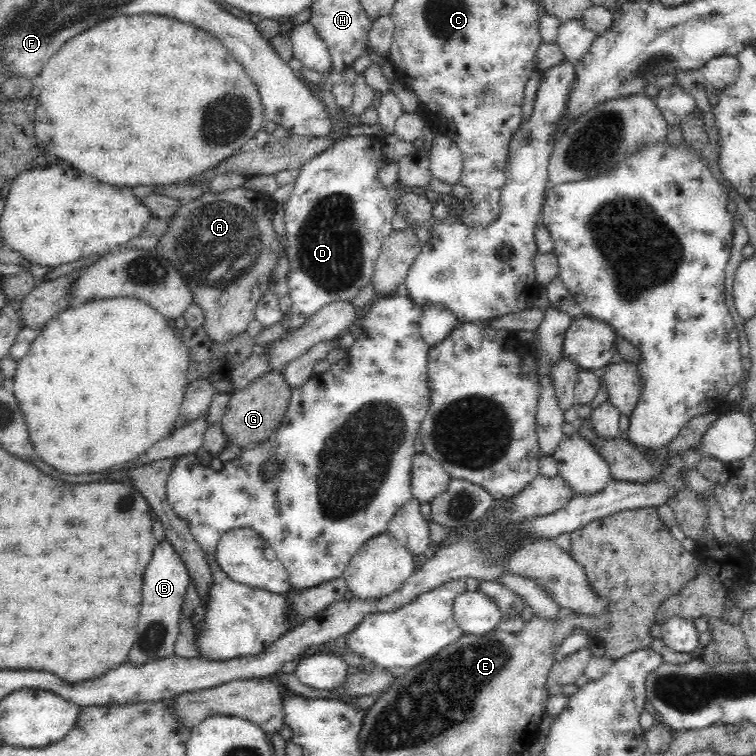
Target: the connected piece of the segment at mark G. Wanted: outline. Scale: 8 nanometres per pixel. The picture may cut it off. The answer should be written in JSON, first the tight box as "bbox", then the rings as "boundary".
{"bbox":[221,370,293,448],"boundary":[[[268,370],[255,378],[246,388],[234,392],[229,398],[221,428],[231,445],[250,448],[266,440],[281,426],[288,410],[293,388],[288,386],[284,372]]]}

